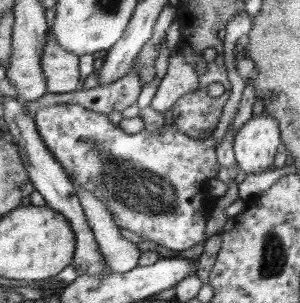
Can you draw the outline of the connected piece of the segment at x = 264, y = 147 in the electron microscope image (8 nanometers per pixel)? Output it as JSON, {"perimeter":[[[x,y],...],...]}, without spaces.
{"perimeter":[[[263,111],[261,115],[251,116],[247,122],[243,123],[233,137],[233,153],[236,165],[245,174],[258,174],[273,165],[275,149],[279,145],[279,124],[273,116]]]}

